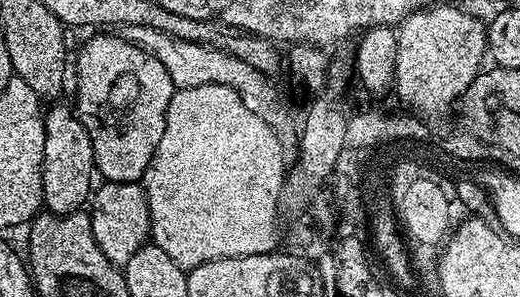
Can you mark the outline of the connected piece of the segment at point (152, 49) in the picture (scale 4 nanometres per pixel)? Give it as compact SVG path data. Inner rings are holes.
M122 25L119 34L133 45L139 46L144 52L151 53L153 57L159 59L159 62L166 67L174 89L191 89L193 86L215 84L226 85L235 90L240 94L240 100L247 110L271 125L280 142L282 153L287 156L296 153L299 146L299 128L293 122L293 112L262 69L243 62L238 56L233 56L224 49L176 39L171 35L163 34L162 31L155 30L154 27Z

